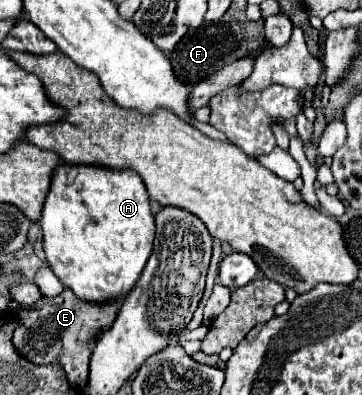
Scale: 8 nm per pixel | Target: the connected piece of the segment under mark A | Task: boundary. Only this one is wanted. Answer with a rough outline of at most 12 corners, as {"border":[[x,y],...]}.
{"border":[[61,165],[43,251],[87,303],[121,301],[155,237],[135,171]]}

